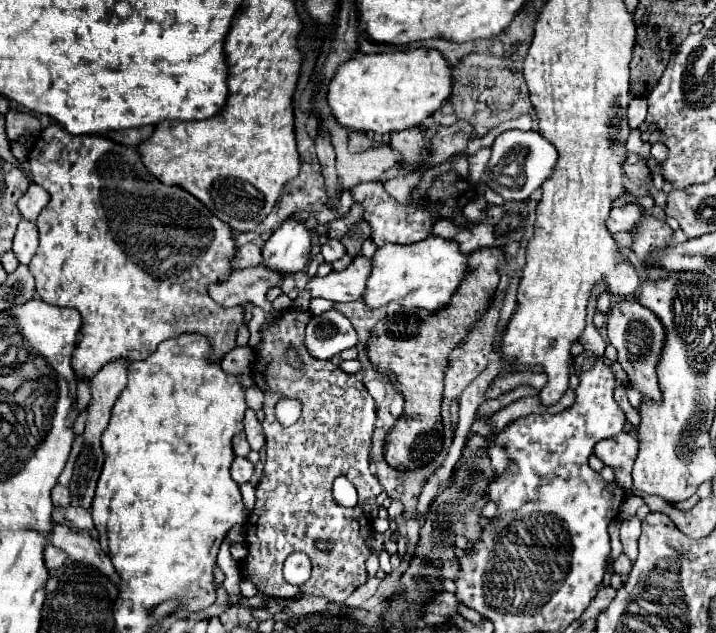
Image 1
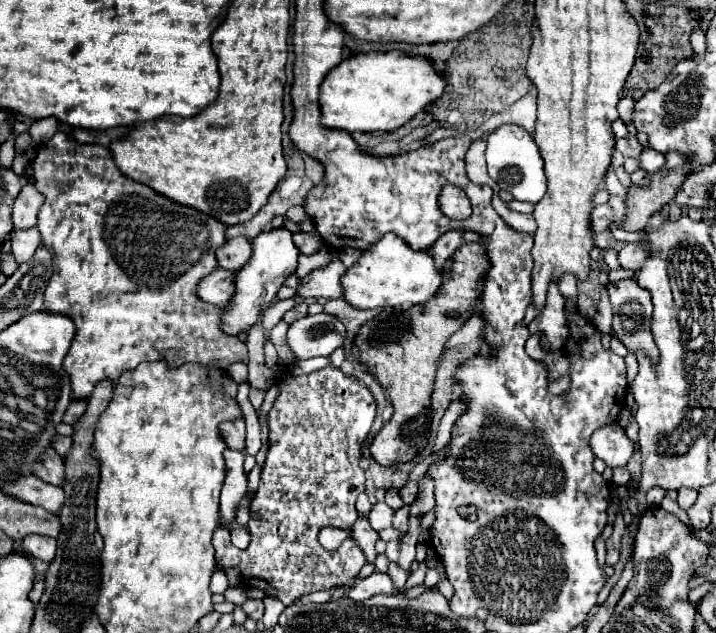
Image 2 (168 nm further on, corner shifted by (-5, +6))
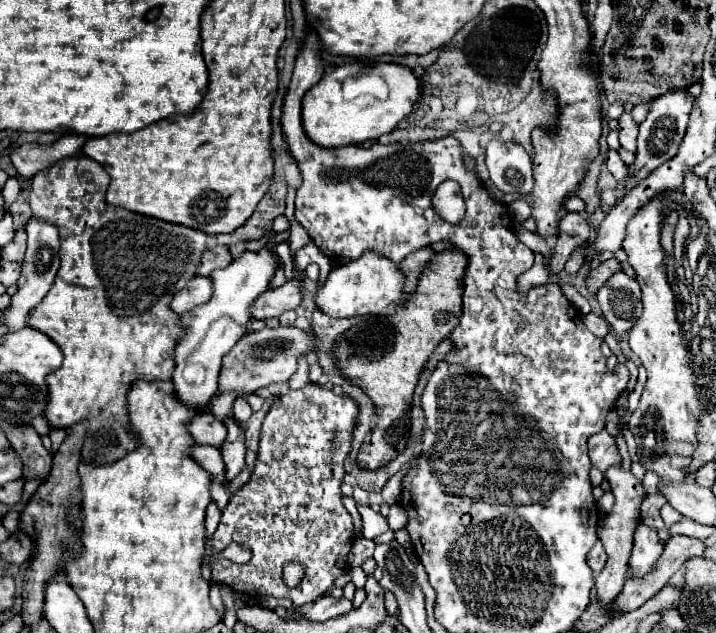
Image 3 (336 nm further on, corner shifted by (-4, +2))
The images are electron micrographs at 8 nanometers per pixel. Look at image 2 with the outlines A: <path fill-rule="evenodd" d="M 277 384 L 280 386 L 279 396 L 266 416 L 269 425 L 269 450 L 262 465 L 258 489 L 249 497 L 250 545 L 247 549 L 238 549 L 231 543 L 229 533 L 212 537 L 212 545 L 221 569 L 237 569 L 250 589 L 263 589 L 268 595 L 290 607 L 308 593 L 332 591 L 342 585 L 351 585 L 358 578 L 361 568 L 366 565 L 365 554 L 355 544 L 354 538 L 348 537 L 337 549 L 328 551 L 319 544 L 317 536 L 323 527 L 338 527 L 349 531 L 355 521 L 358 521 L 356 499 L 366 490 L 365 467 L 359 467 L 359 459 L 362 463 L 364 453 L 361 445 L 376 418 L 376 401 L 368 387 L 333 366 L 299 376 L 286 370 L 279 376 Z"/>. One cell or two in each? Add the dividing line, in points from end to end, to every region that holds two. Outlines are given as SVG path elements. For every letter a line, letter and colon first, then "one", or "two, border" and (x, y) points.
A: one

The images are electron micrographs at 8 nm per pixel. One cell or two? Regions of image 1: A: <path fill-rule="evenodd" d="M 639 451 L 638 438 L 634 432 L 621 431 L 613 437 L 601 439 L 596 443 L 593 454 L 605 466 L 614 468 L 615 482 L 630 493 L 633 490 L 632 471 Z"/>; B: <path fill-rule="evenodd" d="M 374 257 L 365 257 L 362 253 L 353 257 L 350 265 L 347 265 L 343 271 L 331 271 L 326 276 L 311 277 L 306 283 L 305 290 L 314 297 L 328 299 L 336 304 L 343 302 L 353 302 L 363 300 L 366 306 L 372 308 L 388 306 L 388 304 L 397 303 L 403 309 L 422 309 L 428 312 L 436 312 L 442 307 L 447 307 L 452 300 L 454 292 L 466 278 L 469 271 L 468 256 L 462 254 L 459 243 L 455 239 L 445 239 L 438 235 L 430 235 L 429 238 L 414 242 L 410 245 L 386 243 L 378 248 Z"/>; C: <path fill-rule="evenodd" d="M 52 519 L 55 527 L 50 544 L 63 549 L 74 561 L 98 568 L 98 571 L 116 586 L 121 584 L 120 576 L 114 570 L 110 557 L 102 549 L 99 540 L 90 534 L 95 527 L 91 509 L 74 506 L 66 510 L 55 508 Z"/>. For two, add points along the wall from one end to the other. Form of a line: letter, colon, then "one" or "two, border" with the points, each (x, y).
A: one
B: two, border (371, 258), (372, 263), (369, 276), (366, 279), (365, 290), (362, 293), (363, 299)
C: two, border (55, 524), (64, 523), (72, 528), (89, 531)

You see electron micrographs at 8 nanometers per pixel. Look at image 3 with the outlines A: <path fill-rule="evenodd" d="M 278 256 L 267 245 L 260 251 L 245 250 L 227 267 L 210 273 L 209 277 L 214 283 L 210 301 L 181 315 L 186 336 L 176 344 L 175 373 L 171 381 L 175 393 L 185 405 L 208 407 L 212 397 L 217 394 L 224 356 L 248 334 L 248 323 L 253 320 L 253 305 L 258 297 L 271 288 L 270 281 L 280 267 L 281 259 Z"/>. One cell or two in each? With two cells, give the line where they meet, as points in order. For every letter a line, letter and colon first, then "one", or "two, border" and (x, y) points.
A: one

